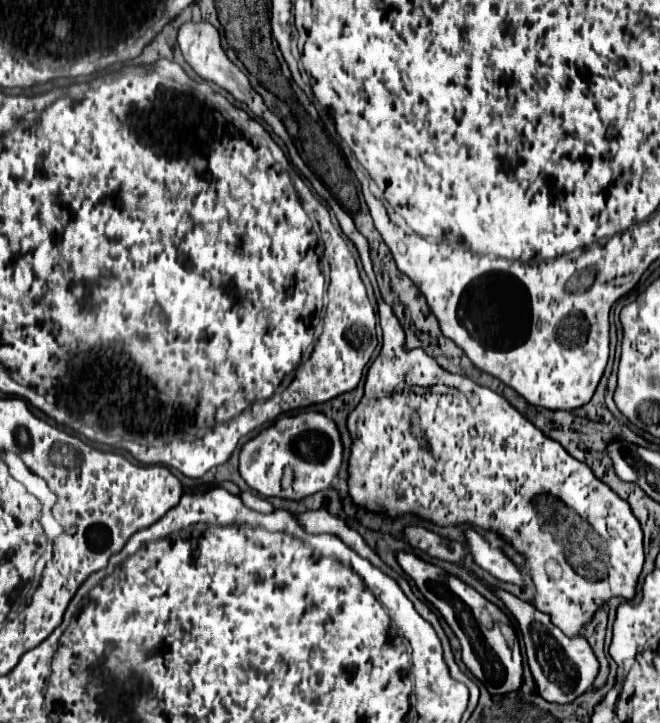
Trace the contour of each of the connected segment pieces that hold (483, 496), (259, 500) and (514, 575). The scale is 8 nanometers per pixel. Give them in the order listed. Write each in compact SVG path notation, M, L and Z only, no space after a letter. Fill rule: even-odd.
M376 292L376 298L378 298L378 318L380 318L380 326L382 326L382 332L384 332L382 350L380 350L378 358L374 360L374 364L370 366L370 370L366 374L362 400L348 414L348 432L352 436L350 458L348 458L348 494L352 498L352 504L358 506L358 508L364 508L366 512L372 512L372 514L386 514L390 520L396 520L398 516L404 516L404 514L412 514L412 516L428 520L436 526L470 524L470 526L480 528L480 530L496 532L504 542L510 542L514 546L514 550L524 556L524 560L528 564L528 574L530 574L530 578L534 582L534 588L536 588L536 596L532 600L534 608L540 610L540 612L548 612L552 616L552 622L568 636L580 634L582 626L588 624L592 620L594 612L602 604L606 604L610 598L620 596L624 600L632 600L634 594L636 594L638 576L640 576L642 564L644 564L644 548L642 548L640 522L632 514L628 502L624 502L602 480L598 480L584 462L572 458L556 440L544 436L536 426L532 426L532 422L528 422L506 398L502 398L500 394L496 394L488 388L478 386L476 382L472 382L466 376L448 374L446 370L442 370L434 362L432 356L428 356L420 348L404 350L404 346L402 346L404 344L404 330L402 330L400 322L392 314L392 308L382 300L380 292ZM550 566L558 566L558 570L552 572Z
M241 492L240 497L244 505L260 513L269 514L275 510L268 499L253 492Z
M466 530L466 546L472 550L476 564L494 574L498 580L522 584L520 570L502 554L502 550L490 548L490 544L476 530Z

